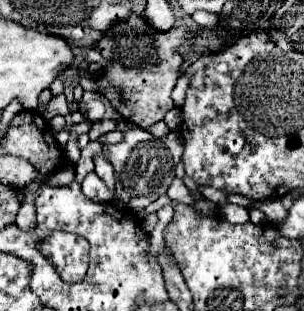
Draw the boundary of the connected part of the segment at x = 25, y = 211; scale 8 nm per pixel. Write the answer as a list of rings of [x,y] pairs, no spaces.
[[[33,182],[25,190],[25,201],[16,216],[17,226],[24,232],[30,231],[35,227],[36,215],[34,207],[34,193],[38,189],[40,183]]]

